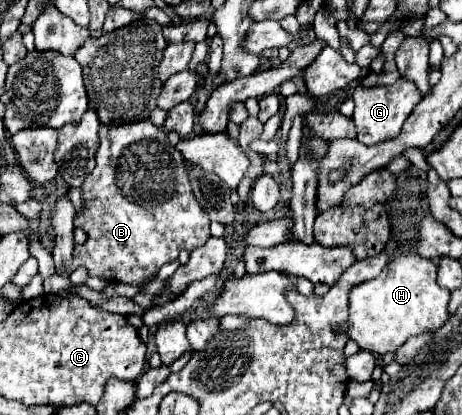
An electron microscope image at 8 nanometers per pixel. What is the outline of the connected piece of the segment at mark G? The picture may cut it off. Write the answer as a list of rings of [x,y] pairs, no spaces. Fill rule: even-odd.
[[[399,81],[393,87],[363,87],[357,85],[353,89],[353,99],[355,99],[355,113],[353,121],[357,127],[357,139],[365,145],[375,145],[387,139],[393,139],[401,133],[401,125],[405,119],[411,115],[413,107],[421,101],[421,93],[413,81]]]

